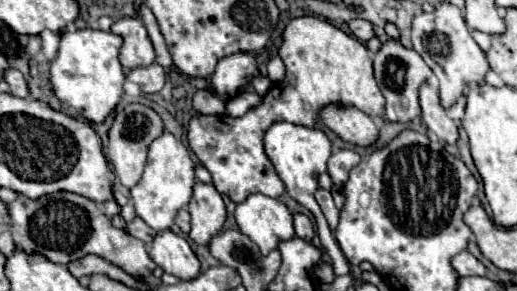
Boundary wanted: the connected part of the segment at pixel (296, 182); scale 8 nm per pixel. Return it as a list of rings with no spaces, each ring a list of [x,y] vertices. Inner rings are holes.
[[[276,122],[268,128],[266,136],[264,136],[264,152],[270,158],[270,162],[274,164],[280,180],[286,186],[286,192],[298,202],[302,204],[306,210],[310,210],[316,218],[316,226],[318,226],[318,236],[322,242],[322,248],[326,250],[326,254],[332,260],[334,266],[334,274],[349,274],[350,263],[342,250],[338,248],[338,242],[334,240],[328,222],[320,210],[320,206],[314,200],[314,192],[318,190],[318,176],[326,170],[326,162],[330,158],[330,140],[326,138],[326,134],[318,128],[304,128],[304,126],[296,126],[290,122]]]

